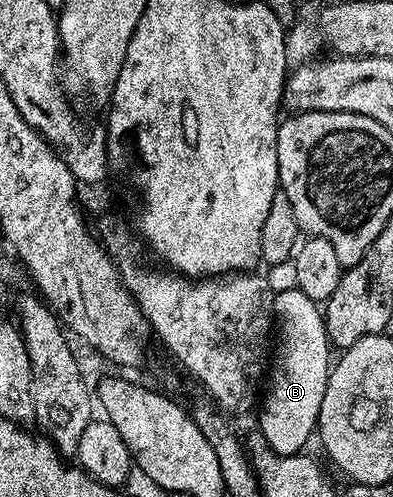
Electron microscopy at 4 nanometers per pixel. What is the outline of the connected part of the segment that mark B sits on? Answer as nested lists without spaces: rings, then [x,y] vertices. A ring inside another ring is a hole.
[[[298,289],[276,294],[273,323],[279,344],[273,347],[269,378],[258,408],[257,431],[277,454],[298,455],[313,439],[319,425],[321,401],[325,401],[327,376],[333,366],[333,348],[327,337],[327,320],[320,304],[305,297],[305,293]]]

